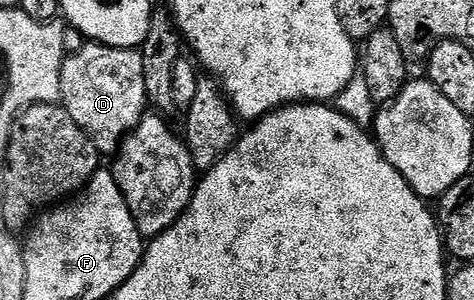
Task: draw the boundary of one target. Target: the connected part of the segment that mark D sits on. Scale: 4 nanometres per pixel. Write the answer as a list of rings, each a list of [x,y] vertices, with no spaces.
[[[83,44],[76,54],[68,53],[61,68],[61,104],[91,137],[100,155],[111,156],[131,133],[148,109],[142,53],[98,44]]]

